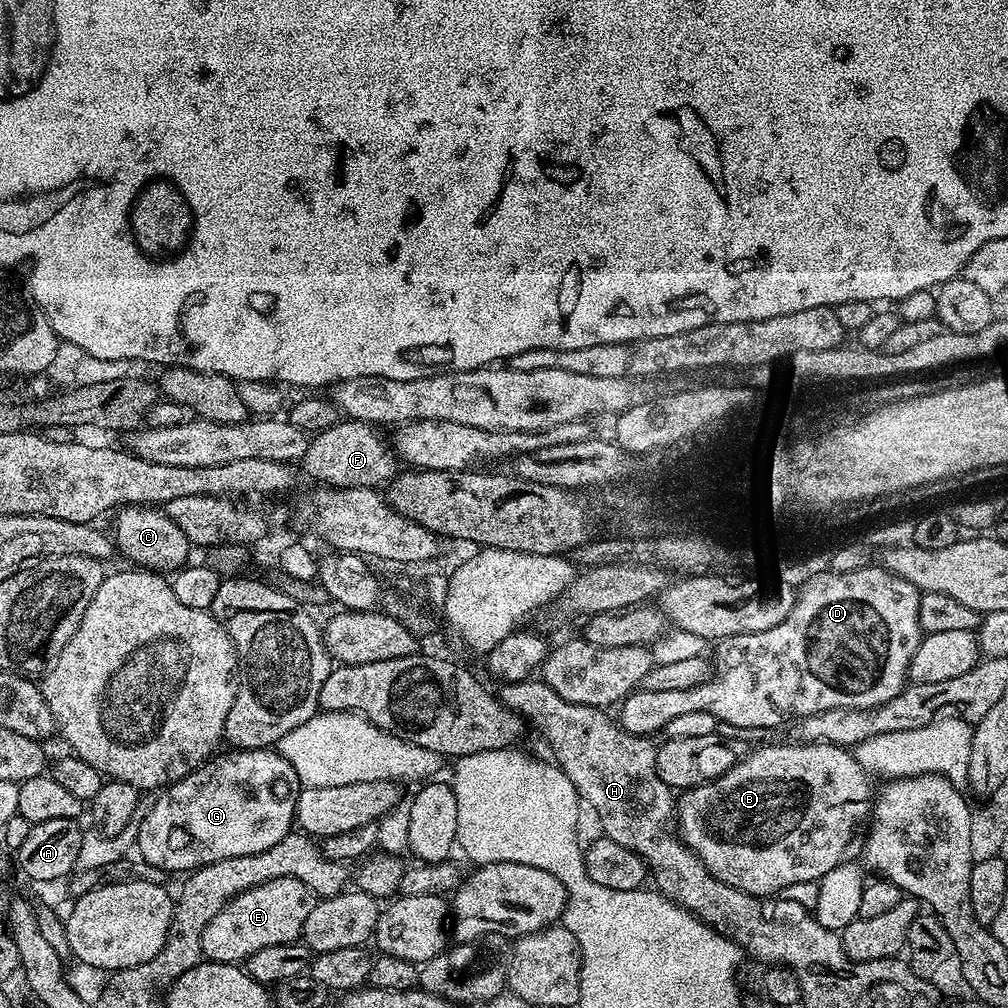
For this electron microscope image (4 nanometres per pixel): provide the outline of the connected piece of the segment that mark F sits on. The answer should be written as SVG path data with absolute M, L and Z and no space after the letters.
M341 419L328 429L322 429L311 437L302 461L302 468L321 485L333 488L374 488L387 485L397 475L398 457L379 436L377 429L361 420Z

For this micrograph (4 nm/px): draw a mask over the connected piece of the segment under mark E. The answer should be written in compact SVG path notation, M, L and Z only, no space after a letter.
M274 878L260 886L246 888L220 909L202 934L202 953L218 964L244 962L263 947L295 944L303 934L303 924L313 901L308 887L294 878Z

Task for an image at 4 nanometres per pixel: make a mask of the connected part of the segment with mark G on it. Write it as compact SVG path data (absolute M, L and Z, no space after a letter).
M250 748L247 750L228 750L225 756L217 755L215 758L209 759L207 762L194 769L190 775L183 776L176 783L168 785L159 793L160 796L152 804L152 809L143 816L139 821L140 833L137 834L136 840L140 843L139 855L146 861L153 863L154 866L164 868L169 874L175 872L191 873L193 870L200 868L203 864L213 864L219 860L226 858L234 858L235 856L253 856L262 850L270 850L270 846L274 846L274 842L282 842L282 838L286 838L289 832L293 831L294 821L296 818L296 797L302 787L300 779L294 774L294 768L290 766L290 762L286 762L286 758L280 756L279 751L269 750L266 748Z

